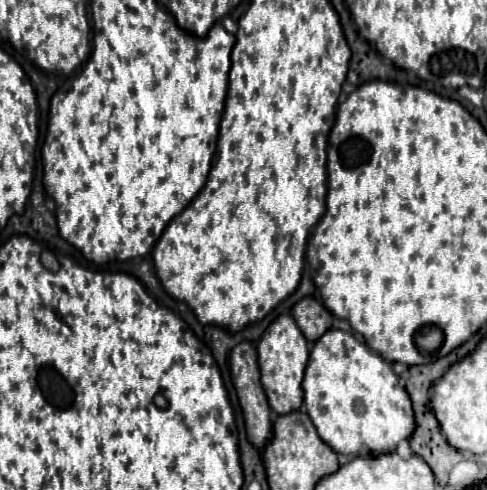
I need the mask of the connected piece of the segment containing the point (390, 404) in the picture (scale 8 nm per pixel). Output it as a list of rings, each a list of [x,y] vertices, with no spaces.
[[[327,330],[323,338],[313,344],[309,364],[303,378],[303,392],[305,392],[305,410],[311,420],[315,420],[315,428],[321,440],[333,448],[337,454],[345,456],[379,456],[395,452],[401,440],[409,440],[417,428],[415,414],[411,406],[411,398],[405,388],[399,384],[399,378],[391,370],[391,364],[371,352],[365,342],[359,342],[355,336],[343,330]]]

